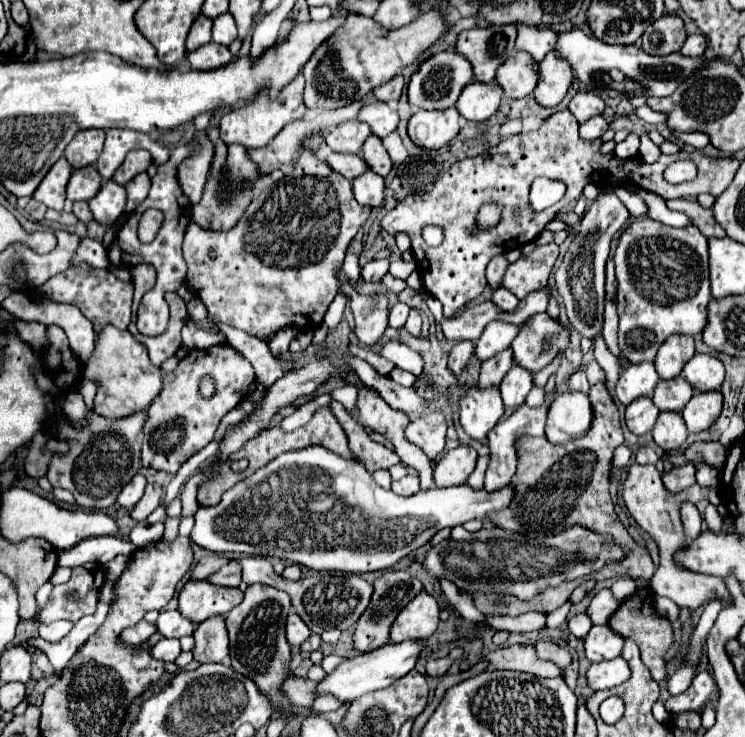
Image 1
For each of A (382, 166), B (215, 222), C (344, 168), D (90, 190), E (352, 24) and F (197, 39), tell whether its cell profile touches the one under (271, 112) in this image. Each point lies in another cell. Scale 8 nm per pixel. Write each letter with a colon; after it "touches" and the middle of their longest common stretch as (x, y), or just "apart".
A: apart
B: touches (221, 138)
C: apart
D: apart
E: touches (303, 91)
F: apart

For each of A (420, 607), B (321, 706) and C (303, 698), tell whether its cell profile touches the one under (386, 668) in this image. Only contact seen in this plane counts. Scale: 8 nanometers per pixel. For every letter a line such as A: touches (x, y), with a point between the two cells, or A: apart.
A: touches (405, 640)
B: touches (333, 695)
C: touches (315, 688)

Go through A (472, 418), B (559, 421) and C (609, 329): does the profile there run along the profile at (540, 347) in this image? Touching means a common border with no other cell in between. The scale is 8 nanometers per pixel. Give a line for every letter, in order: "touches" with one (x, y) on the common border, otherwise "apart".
A: apart
B: apart
C: apart

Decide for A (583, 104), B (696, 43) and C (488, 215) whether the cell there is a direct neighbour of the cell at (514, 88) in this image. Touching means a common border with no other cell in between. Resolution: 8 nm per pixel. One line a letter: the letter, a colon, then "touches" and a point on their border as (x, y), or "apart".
A: apart
B: apart
C: apart

